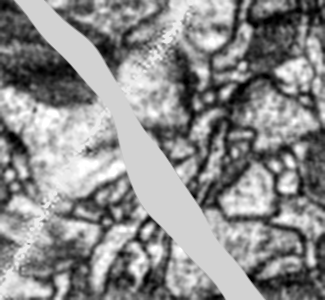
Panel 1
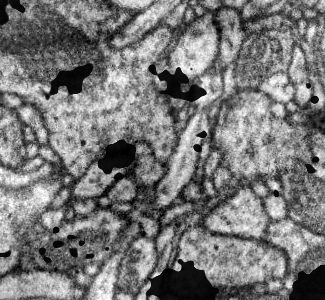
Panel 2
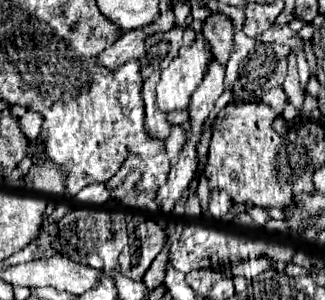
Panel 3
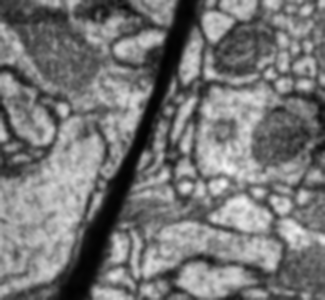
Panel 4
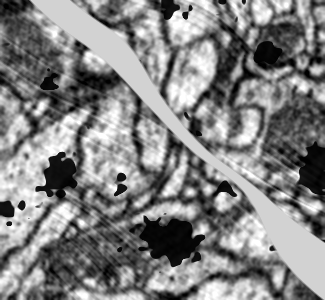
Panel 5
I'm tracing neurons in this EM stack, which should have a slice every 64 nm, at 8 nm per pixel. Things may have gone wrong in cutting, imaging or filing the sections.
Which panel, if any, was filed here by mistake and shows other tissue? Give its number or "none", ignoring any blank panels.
none

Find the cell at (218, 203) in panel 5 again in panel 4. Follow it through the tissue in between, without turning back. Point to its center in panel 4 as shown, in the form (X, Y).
(218, 186)

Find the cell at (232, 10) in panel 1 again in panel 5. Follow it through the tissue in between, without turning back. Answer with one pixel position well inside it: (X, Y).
(194, 71)

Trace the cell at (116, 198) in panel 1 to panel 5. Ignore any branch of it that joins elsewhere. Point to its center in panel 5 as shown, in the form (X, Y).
(89, 219)

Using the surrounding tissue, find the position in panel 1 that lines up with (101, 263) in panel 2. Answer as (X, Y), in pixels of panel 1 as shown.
(91, 265)

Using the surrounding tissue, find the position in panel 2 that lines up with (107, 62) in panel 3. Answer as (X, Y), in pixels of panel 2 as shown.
(112, 46)

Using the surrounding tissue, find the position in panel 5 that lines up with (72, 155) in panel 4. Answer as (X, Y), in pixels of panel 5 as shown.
(35, 169)

